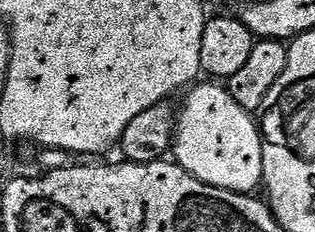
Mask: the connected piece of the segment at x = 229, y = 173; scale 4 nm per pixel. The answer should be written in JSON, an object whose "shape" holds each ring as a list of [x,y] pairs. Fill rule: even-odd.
{"shape":[[[200,81],[192,85],[186,94],[187,99],[183,107],[178,107],[175,119],[174,161],[185,168],[185,172],[213,188],[232,190],[234,194],[251,194],[260,189],[263,180],[263,136],[259,133],[256,119],[241,108],[237,100],[233,100],[226,85],[218,81]]]}

